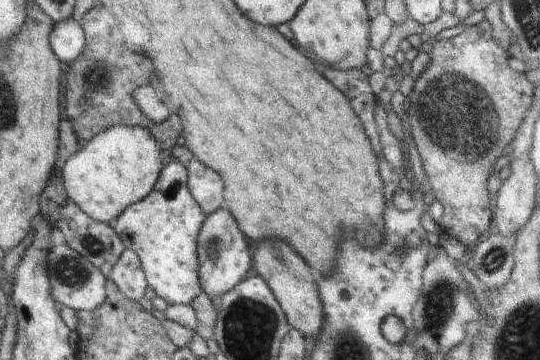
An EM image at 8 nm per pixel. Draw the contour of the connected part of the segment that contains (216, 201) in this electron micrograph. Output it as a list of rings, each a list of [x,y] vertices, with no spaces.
[[[190,160],[186,166],[189,170],[189,187],[194,199],[207,215],[223,208],[223,180],[217,172],[203,166],[197,160]]]

